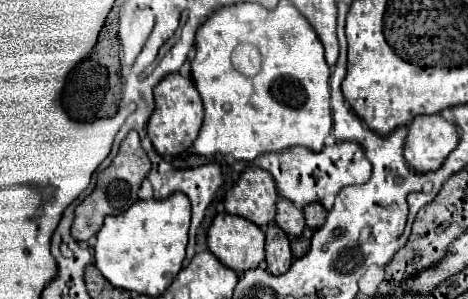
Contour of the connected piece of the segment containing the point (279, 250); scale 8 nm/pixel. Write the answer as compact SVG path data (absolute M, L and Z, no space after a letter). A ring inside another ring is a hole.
M276 223L266 229L266 263L272 275L282 275L292 265L292 253L288 245L288 237Z

